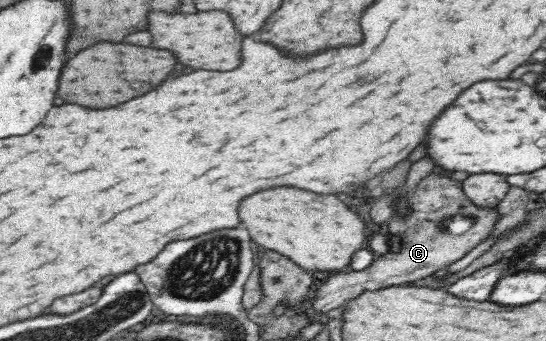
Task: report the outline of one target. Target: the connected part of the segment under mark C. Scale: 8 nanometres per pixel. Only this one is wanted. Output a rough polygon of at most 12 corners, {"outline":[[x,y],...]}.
{"outline":[[449,173],[427,175],[415,213],[387,227],[388,251],[336,271],[311,311],[412,285],[489,239],[481,206]]}

